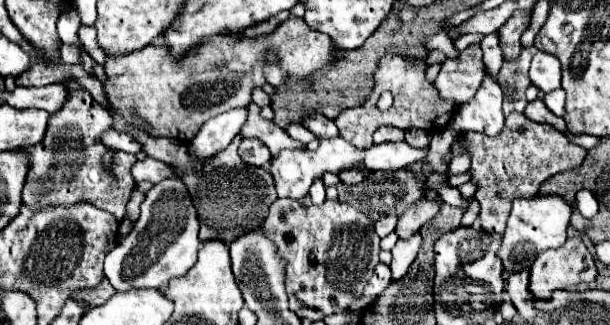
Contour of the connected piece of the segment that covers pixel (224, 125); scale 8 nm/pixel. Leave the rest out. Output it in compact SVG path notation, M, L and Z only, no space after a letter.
M247 107L233 109L231 113L221 113L219 117L213 117L199 129L199 133L189 143L187 151L193 157L209 159L211 155L223 151L231 143L231 139L241 131L245 119L247 119Z

